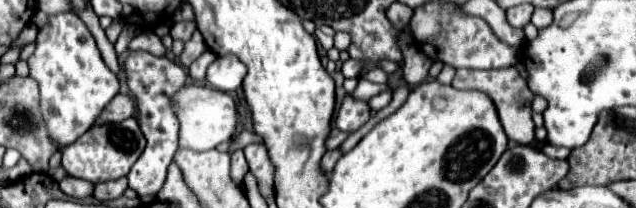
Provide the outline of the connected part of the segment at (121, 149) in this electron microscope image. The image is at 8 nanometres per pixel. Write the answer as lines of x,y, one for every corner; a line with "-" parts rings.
131,117
117,125
101,125
95,129
91,127
75,143
63,147
63,167
69,175
91,181
91,183
111,181
111,179
125,177
131,165
141,157
143,149
145,149
145,137
137,121

